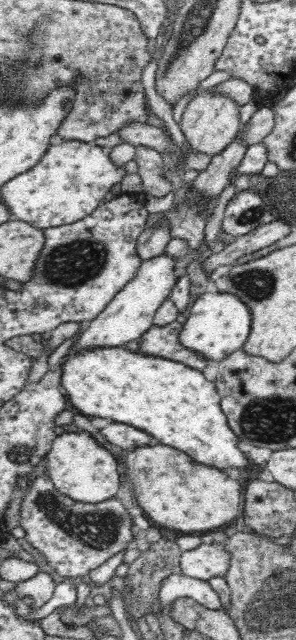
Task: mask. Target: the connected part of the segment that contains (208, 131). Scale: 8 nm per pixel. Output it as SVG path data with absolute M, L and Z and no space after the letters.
M219 85L199 92L194 99L187 105L185 112L181 118L181 130L185 134L189 145L197 151L203 151L207 155L217 155L219 151L230 145L236 134L242 129L241 108L243 106L237 104L233 98L221 94L217 90Z

